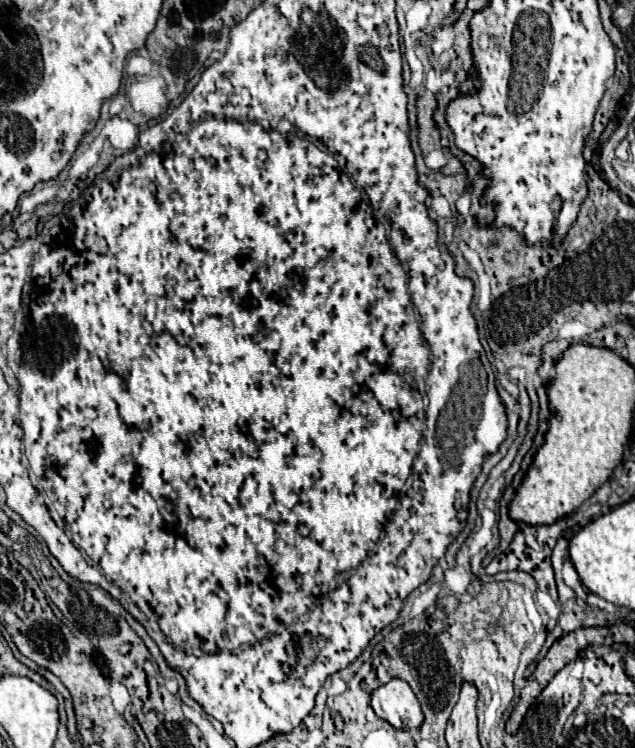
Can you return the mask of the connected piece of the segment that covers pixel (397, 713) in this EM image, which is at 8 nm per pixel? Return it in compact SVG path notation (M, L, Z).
M390 679L386 685L370 693L370 707L380 719L386 719L398 729L416 729L424 715L410 685L402 679Z

